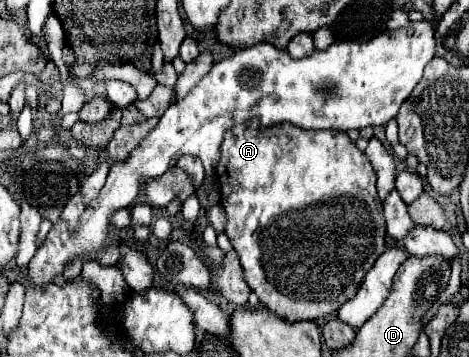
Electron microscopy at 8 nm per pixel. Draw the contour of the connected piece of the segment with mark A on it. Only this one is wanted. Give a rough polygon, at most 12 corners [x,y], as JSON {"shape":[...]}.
{"shape":[[338,130],[224,134],[244,278],[286,322],[334,314],[386,248]]}

